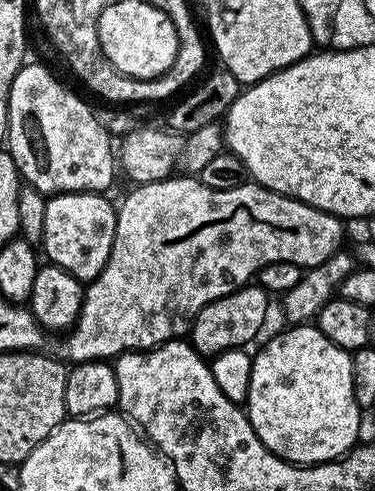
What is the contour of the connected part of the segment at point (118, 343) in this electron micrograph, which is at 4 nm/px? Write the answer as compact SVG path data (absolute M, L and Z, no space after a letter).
M173 176L161 182L136 184L131 189L118 202L110 260L106 260L100 275L87 283L76 325L61 337L64 339L58 354L69 363L115 360L130 350L150 350L164 342L183 339L206 304L249 285L264 266L275 262L289 262L301 268L317 266L341 249L343 243L340 241L345 223L335 214L257 186L251 180L238 188L219 190L206 188L196 176Z

